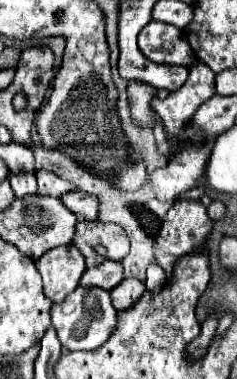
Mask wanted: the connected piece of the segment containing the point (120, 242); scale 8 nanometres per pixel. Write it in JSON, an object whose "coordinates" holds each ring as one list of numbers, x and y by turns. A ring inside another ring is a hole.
{"coordinates":[[100,220,78,222,72,244,82,252,88,268,106,260,122,260,130,248,128,236,118,224]]}

